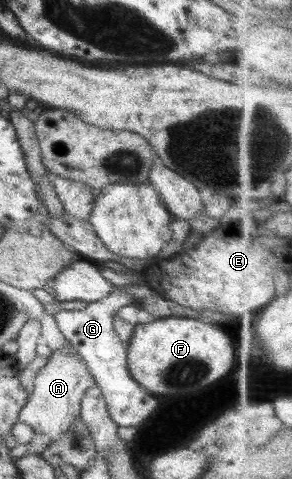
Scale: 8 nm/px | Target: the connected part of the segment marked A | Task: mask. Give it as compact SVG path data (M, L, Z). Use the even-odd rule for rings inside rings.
M69 342L63 351L53 351L49 362L39 370L34 380L33 394L28 399L29 404L25 406L25 410L21 409L19 420L28 424L33 431L41 432L49 438L51 444L55 444L61 432L80 418L82 399L87 388L95 385L95 380Z

